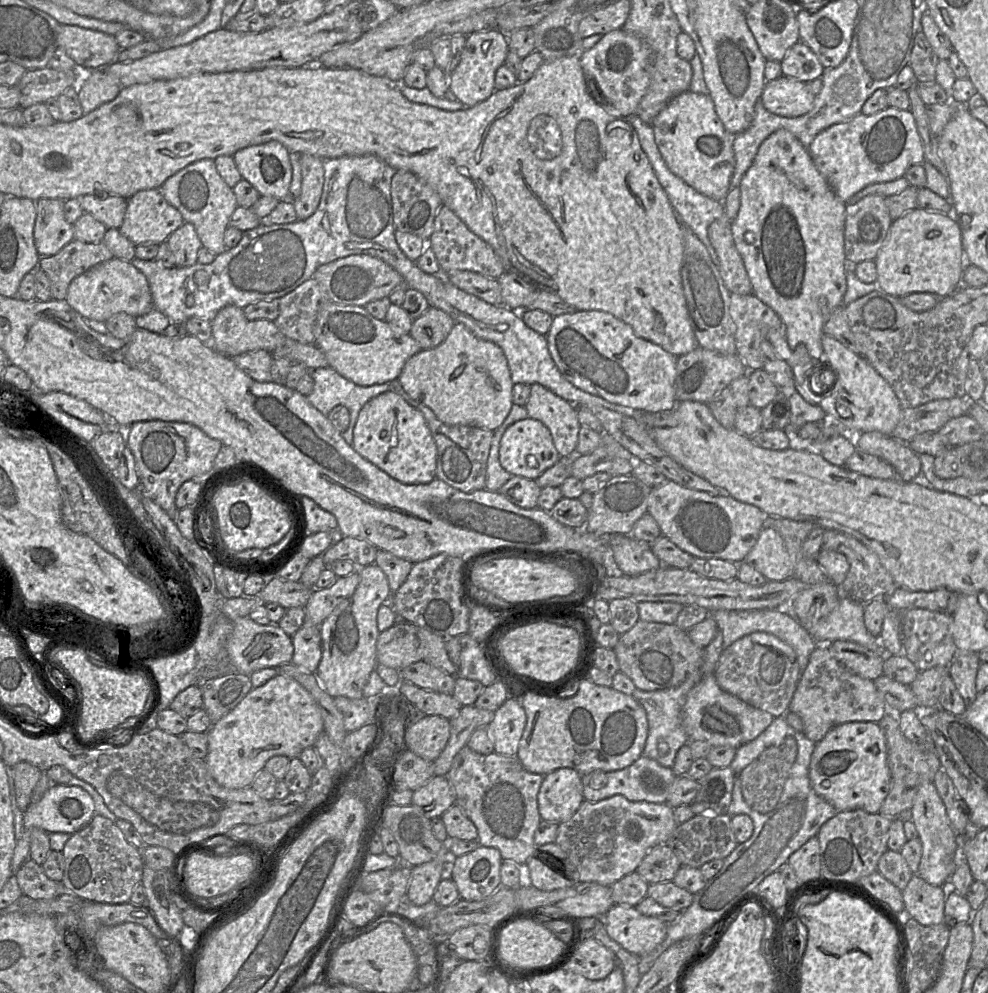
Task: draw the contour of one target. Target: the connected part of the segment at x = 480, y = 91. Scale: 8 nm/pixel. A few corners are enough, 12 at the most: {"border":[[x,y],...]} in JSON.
{"border":[[468,34],[460,63],[448,74],[457,100],[473,107],[495,91],[508,34]]}

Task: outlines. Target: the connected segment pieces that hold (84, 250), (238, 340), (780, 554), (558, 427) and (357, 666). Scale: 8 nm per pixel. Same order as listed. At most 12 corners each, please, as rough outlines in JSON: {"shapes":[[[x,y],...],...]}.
{"shapes":[[[74,239],[38,266],[52,299],[64,300],[74,278],[112,258],[104,242]],[[223,307],[211,323],[216,351],[265,350],[309,370],[328,367],[316,345],[285,336],[274,321]],[[761,530],[743,562],[768,581],[794,575],[783,538]],[[530,385],[528,417],[550,431],[560,457],[574,457],[576,406]],[[375,563],[320,625],[315,673],[333,698],[363,697],[377,612],[392,596]]]}

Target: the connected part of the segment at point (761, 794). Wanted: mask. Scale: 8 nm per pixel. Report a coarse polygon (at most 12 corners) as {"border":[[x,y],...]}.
{"border":[[786,737],[738,774],[751,809],[776,807],[797,754]]}

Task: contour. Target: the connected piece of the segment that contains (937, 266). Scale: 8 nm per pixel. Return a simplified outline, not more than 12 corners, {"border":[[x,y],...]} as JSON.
{"border":[[914,208],[874,261],[879,290],[944,298],[966,267],[953,215]]}

